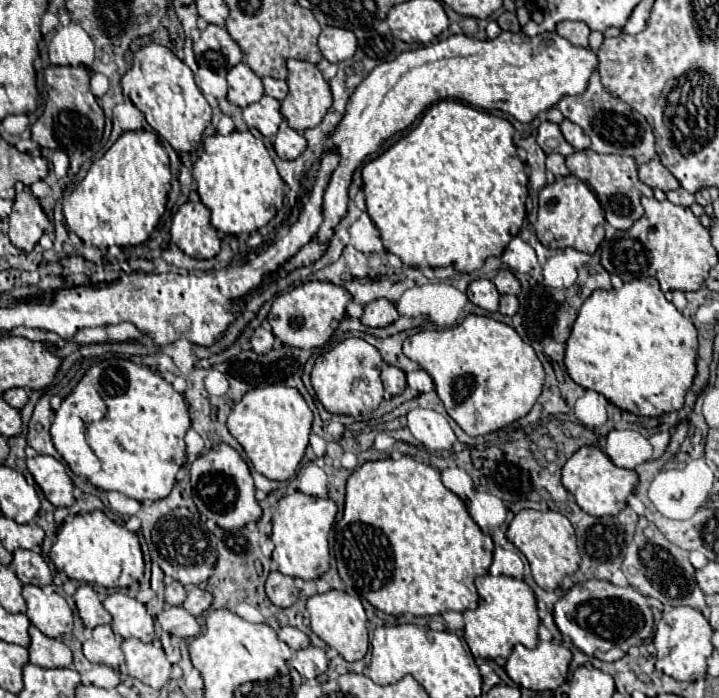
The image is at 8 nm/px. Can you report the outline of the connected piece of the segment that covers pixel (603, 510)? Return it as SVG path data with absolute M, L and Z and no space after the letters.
M579 447L563 465L561 473L563 487L575 497L577 505L595 517L617 515L625 505L629 493L633 493L637 485L637 473L629 469L619 469L613 461L597 447Z

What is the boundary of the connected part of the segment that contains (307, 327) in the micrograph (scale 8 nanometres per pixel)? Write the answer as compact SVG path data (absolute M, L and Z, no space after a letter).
M309 281L299 285L297 289L277 297L271 305L267 321L271 325L273 335L291 347L299 349L315 349L325 345L325 341L333 335L339 321L345 317L345 307L349 303L349 293L333 283Z

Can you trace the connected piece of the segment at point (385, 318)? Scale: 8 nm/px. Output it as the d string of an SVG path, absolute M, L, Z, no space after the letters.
M375 299L375 301L365 305L361 323L369 325L369 327L387 327L397 319L399 319L399 313L397 313L397 309L395 309L395 305L391 301Z

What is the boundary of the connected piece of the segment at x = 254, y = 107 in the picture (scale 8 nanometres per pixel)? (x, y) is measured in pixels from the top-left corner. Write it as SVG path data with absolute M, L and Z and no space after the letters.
M263 95L261 101L243 107L243 119L249 127L259 129L261 135L271 139L271 137L275 137L275 133L279 129L279 123L283 121L281 103L275 97Z

